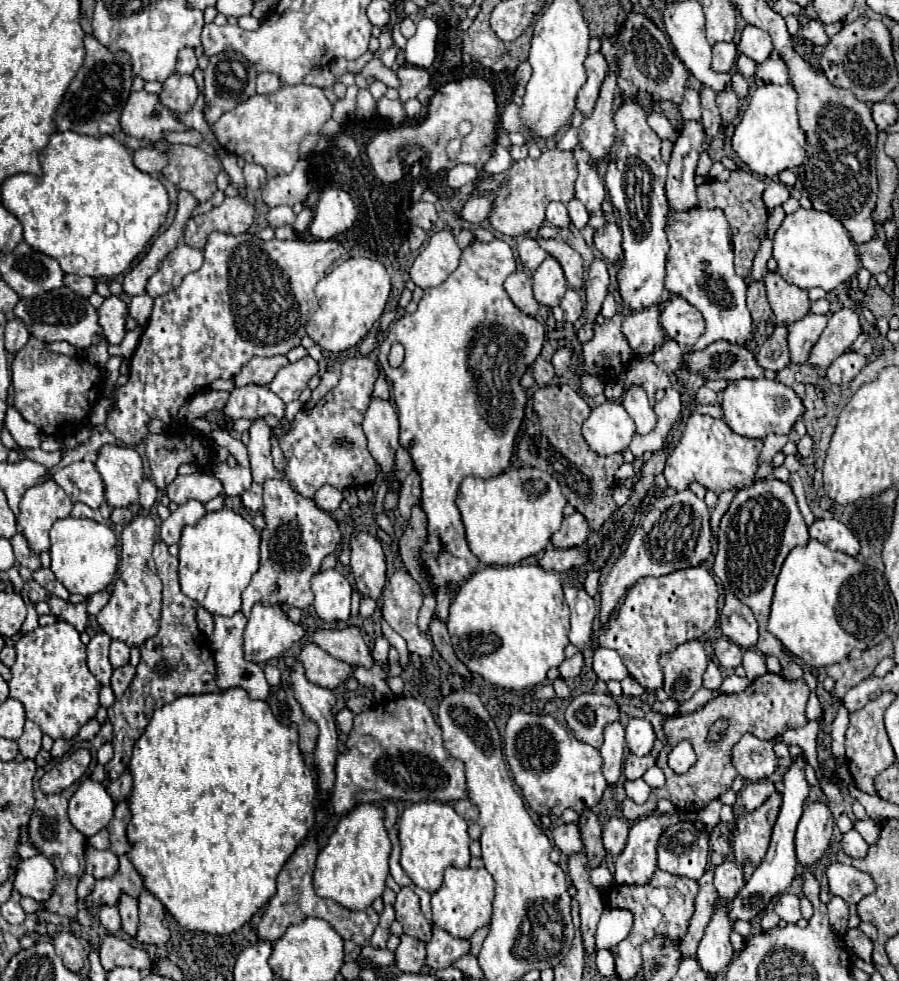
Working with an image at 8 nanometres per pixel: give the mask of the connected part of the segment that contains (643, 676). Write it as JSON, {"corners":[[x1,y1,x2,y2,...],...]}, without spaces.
{"corners":[[704,566,686,568,686,570,672,572,668,576,660,576,660,578,650,578,648,576,648,578,638,580,626,592,626,598,624,598,622,606,616,610,616,614,610,616,610,620,604,626,600,626,600,630,596,634,596,642,598,642,598,646,614,648,620,654,620,658,622,658,624,666,628,668,630,676,644,690,656,692,656,690,662,688,662,672,658,668,658,656,662,652,672,650,680,642,702,636,704,632,708,632,716,624,716,618,718,618,718,586,716,586,712,574]]}

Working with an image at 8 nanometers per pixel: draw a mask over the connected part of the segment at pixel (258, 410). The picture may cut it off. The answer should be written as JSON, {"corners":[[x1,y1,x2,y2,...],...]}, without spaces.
{"corners":[[248,384,232,390,230,400,226,402,226,408,222,412,226,420,234,422,238,418,256,420,268,414,276,418,284,418,284,410,286,410,286,404,274,392,270,392,268,386]]}

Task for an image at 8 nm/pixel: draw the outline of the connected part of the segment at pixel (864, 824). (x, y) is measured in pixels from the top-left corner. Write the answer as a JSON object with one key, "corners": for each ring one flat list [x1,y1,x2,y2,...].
{"corners":[[868,818,868,820,858,820,856,822,856,830,862,834,862,838,872,846,872,842,876,842,878,840,878,836,880,836,880,824,876,822,876,820,872,820,872,818]]}

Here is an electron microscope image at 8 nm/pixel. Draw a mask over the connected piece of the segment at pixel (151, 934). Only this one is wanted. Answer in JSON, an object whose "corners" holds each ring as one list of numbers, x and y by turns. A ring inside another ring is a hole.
{"corners":[[148,890,140,892,138,902,140,902,140,924,138,924,136,940,140,944,164,946,170,940,170,930,162,902]]}

